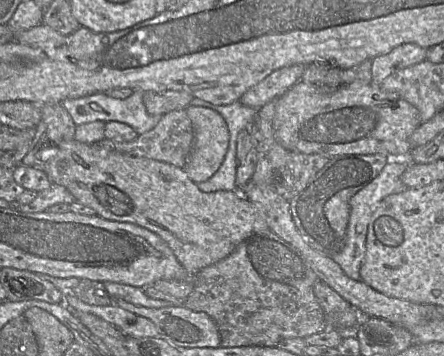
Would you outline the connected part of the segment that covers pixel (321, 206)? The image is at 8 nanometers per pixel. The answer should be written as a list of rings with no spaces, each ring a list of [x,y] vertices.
[[[382,153],[349,154],[330,158],[307,186],[290,200],[293,221],[310,247],[330,258],[344,248],[351,197],[379,175],[389,160]]]

